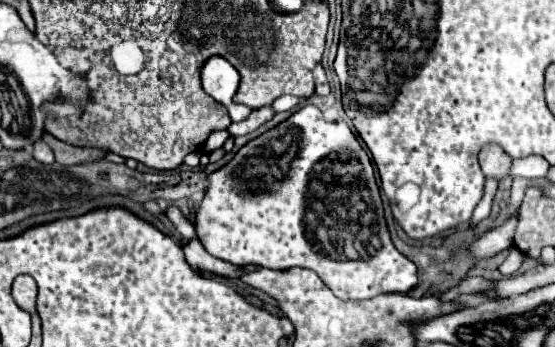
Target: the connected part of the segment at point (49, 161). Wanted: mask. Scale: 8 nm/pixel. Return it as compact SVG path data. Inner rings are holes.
M41 141L41 143L35 143L33 147L33 157L43 163L43 165L53 165L55 163L55 157L53 157L53 151Z

